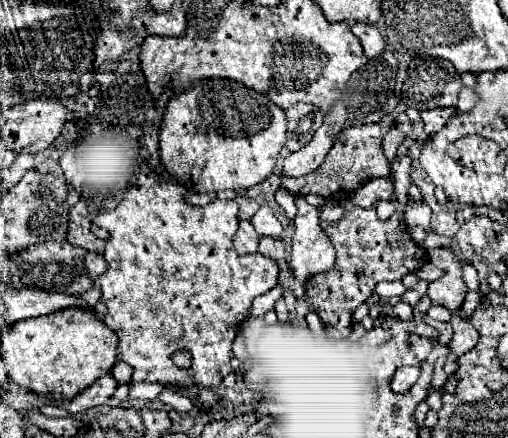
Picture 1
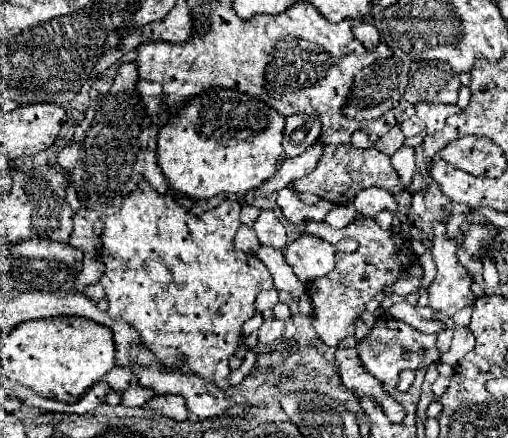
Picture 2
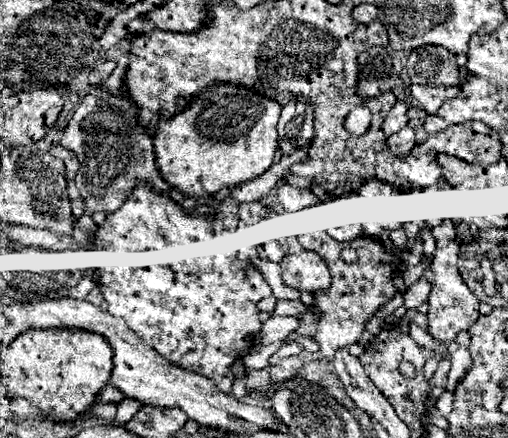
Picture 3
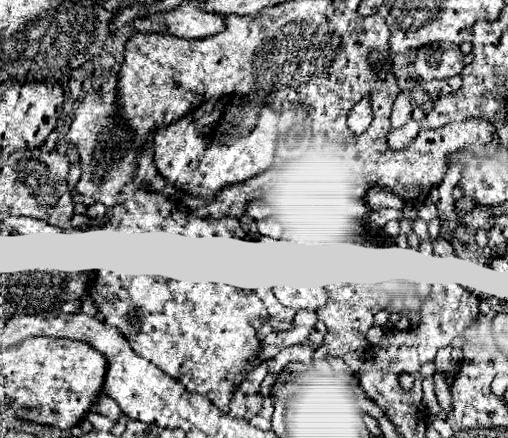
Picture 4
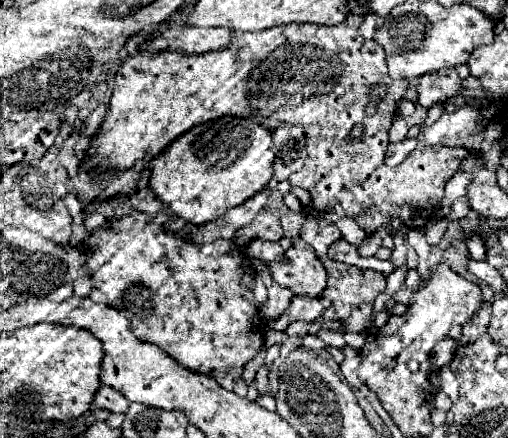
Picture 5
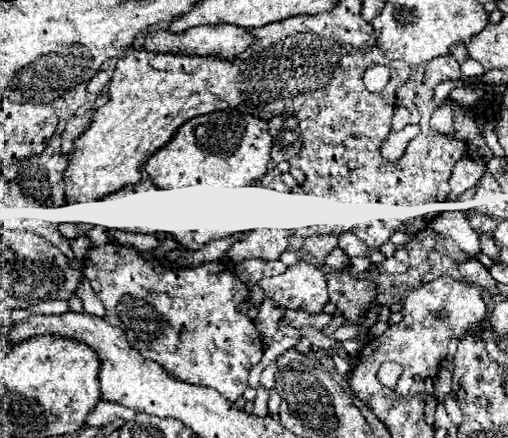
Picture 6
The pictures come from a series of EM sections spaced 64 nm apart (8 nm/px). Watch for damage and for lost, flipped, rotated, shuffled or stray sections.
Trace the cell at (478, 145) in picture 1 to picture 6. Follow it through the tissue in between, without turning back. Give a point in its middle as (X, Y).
(311, 67)

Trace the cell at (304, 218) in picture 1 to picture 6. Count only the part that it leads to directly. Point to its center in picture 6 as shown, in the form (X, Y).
(300, 287)

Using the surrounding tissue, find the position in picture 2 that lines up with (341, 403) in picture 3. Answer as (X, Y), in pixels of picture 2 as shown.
(340, 395)

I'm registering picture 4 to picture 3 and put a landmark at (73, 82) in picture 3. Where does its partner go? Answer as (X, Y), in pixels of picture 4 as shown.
(77, 71)

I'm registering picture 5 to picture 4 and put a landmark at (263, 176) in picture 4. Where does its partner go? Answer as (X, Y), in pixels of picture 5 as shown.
(262, 191)

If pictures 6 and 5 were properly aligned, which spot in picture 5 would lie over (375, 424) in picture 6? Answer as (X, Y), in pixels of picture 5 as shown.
(375, 415)

